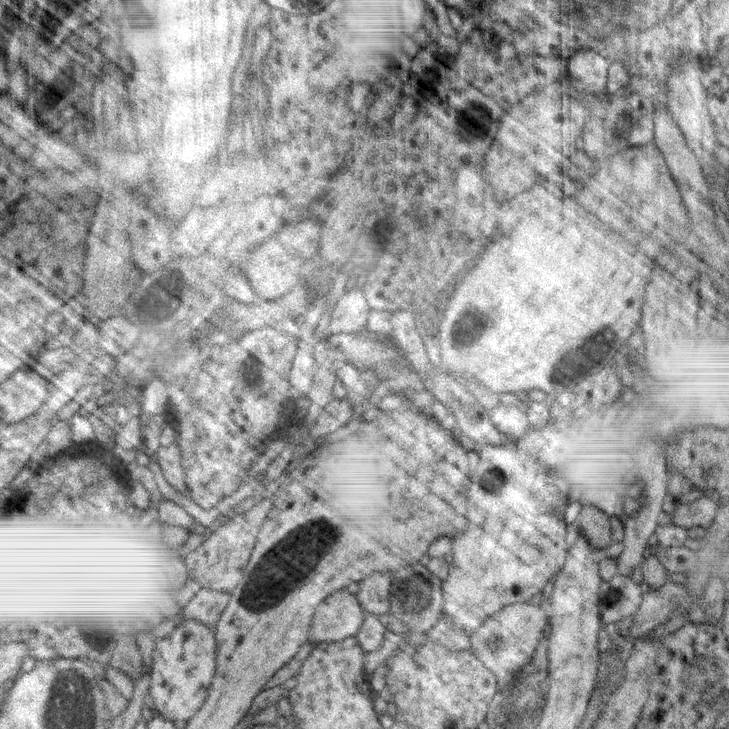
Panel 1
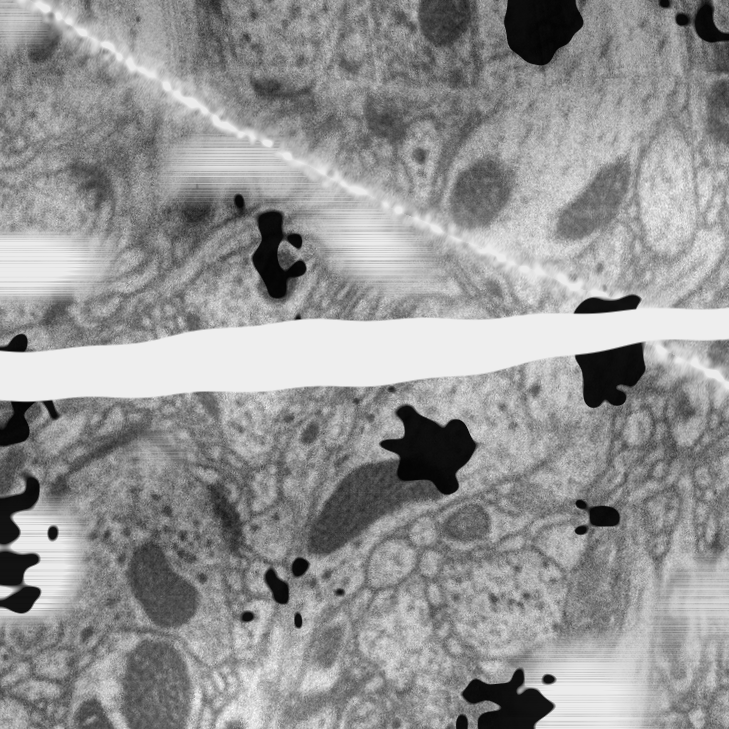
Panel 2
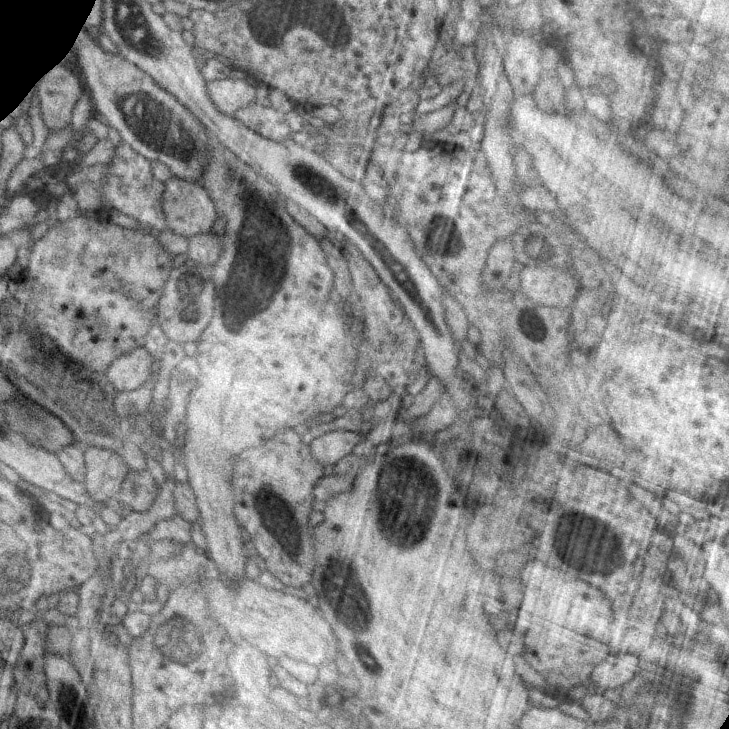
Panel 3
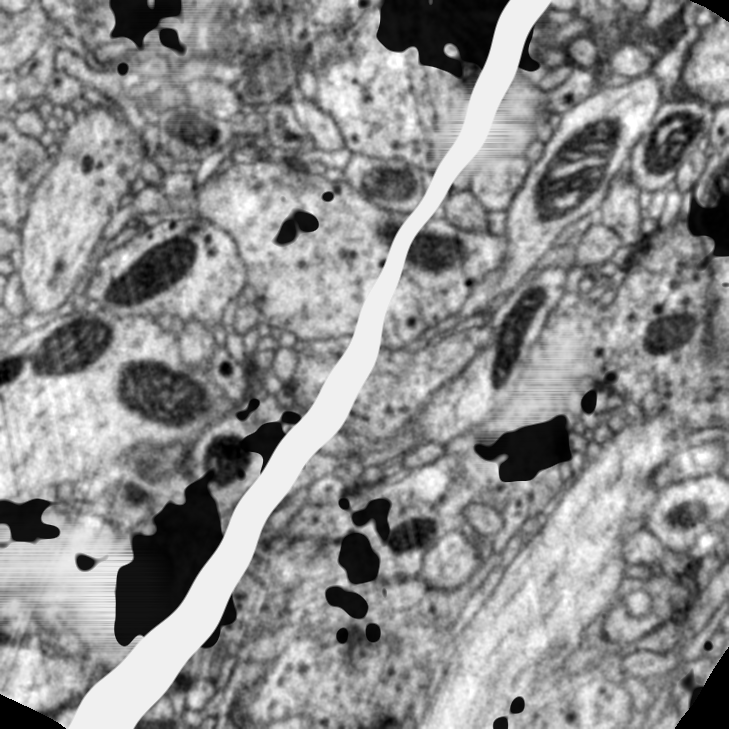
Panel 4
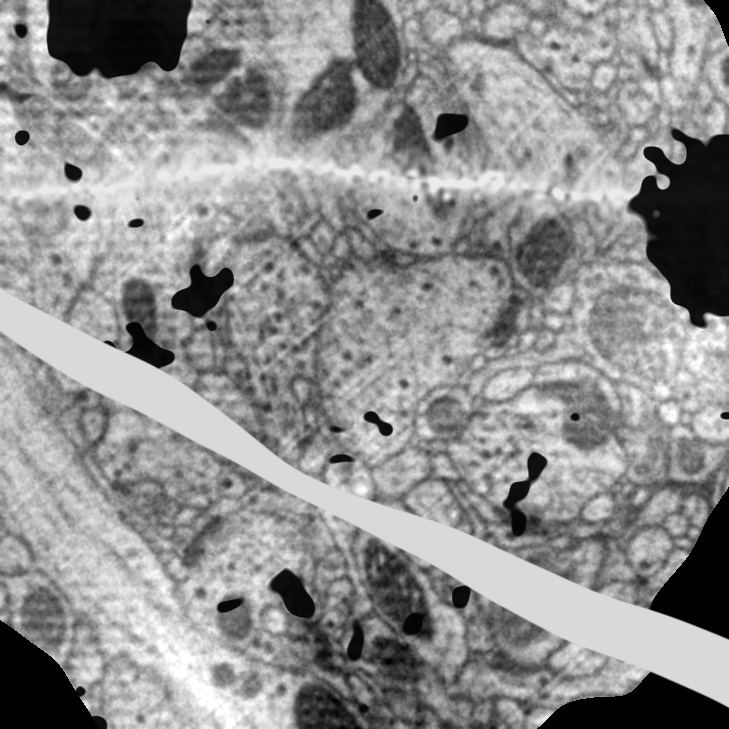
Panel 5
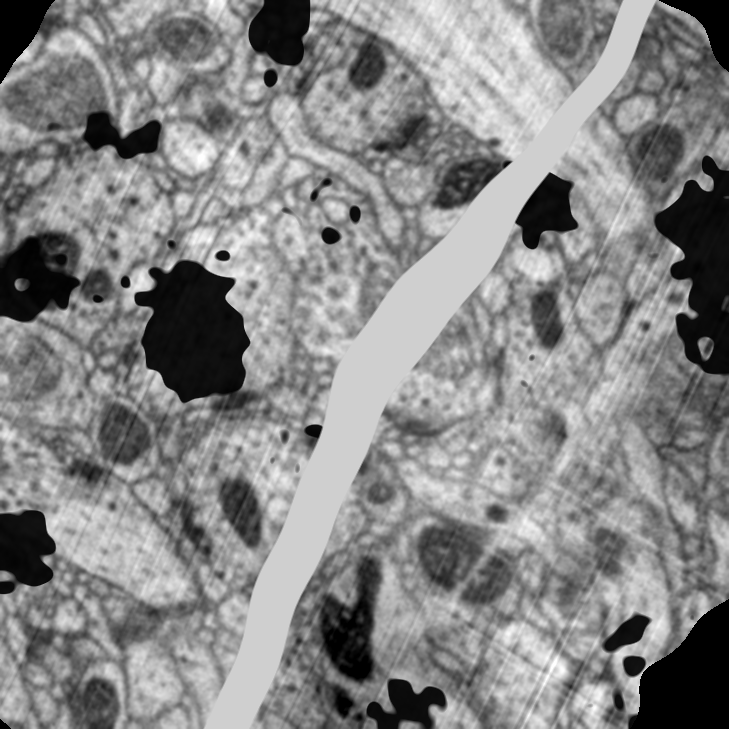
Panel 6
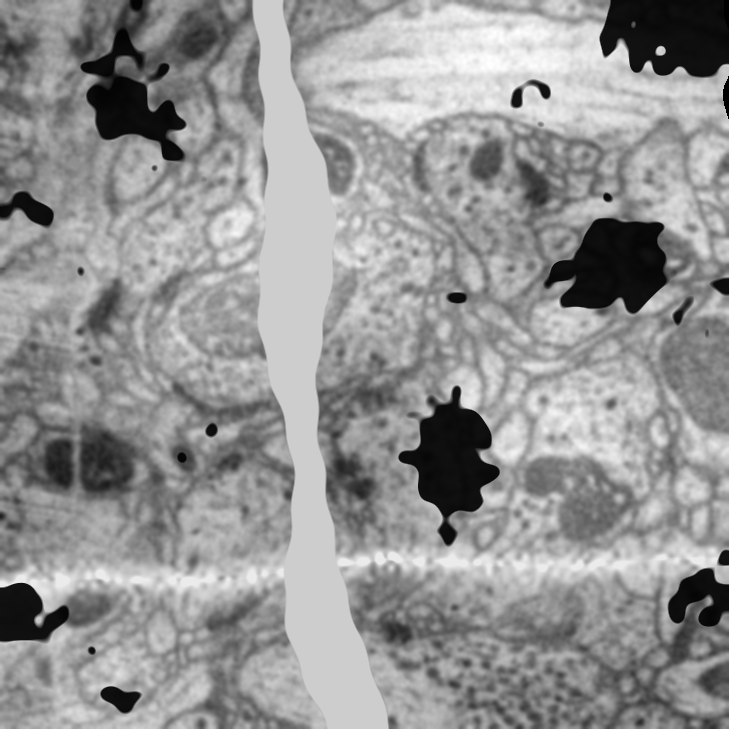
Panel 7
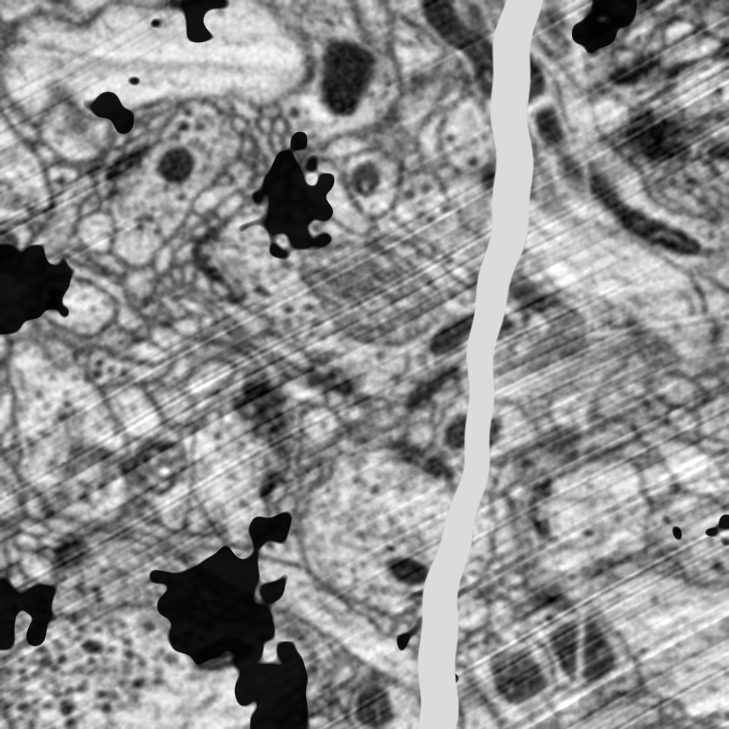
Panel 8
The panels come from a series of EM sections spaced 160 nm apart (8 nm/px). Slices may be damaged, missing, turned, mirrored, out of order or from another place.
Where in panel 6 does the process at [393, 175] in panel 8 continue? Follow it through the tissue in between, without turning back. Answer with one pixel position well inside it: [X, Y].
[496, 294]

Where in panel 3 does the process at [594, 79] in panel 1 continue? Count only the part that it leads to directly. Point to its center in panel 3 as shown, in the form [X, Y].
[615, 674]

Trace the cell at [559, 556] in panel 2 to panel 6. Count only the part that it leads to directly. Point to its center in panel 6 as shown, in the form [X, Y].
[141, 281]

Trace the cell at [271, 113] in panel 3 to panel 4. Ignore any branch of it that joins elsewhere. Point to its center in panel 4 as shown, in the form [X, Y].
[600, 242]

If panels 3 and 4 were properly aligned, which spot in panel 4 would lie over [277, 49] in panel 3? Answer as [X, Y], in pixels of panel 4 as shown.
[668, 275]

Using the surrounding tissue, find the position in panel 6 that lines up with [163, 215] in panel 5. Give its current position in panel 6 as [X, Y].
[532, 429]

